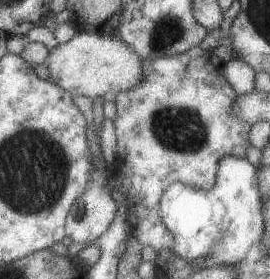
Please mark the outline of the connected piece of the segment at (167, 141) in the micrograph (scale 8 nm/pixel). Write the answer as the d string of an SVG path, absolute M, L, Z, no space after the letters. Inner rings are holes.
M199 46L193 47L184 53L161 57L158 59L144 59L143 60L143 80L140 84L133 85L131 89L121 91L116 96L115 104L117 106L117 118L113 124L115 125L115 133L117 136L117 157L120 164L118 166L118 175L123 178L124 190L126 191L126 200L131 201L129 204L129 222L131 222L131 233L142 246L153 247L155 252L161 249L171 249L173 246L173 235L160 219L159 200L164 190L172 185L175 181L183 183L184 185L195 187L201 190L209 190L214 185L216 178L216 168L221 157L233 155L236 157L244 157L245 149L250 145L248 139L248 132L251 125L243 122L241 119L235 118L231 114L232 102L237 96L233 87L224 79L222 68L224 63L220 62L220 66L213 66L211 54L201 49Z

